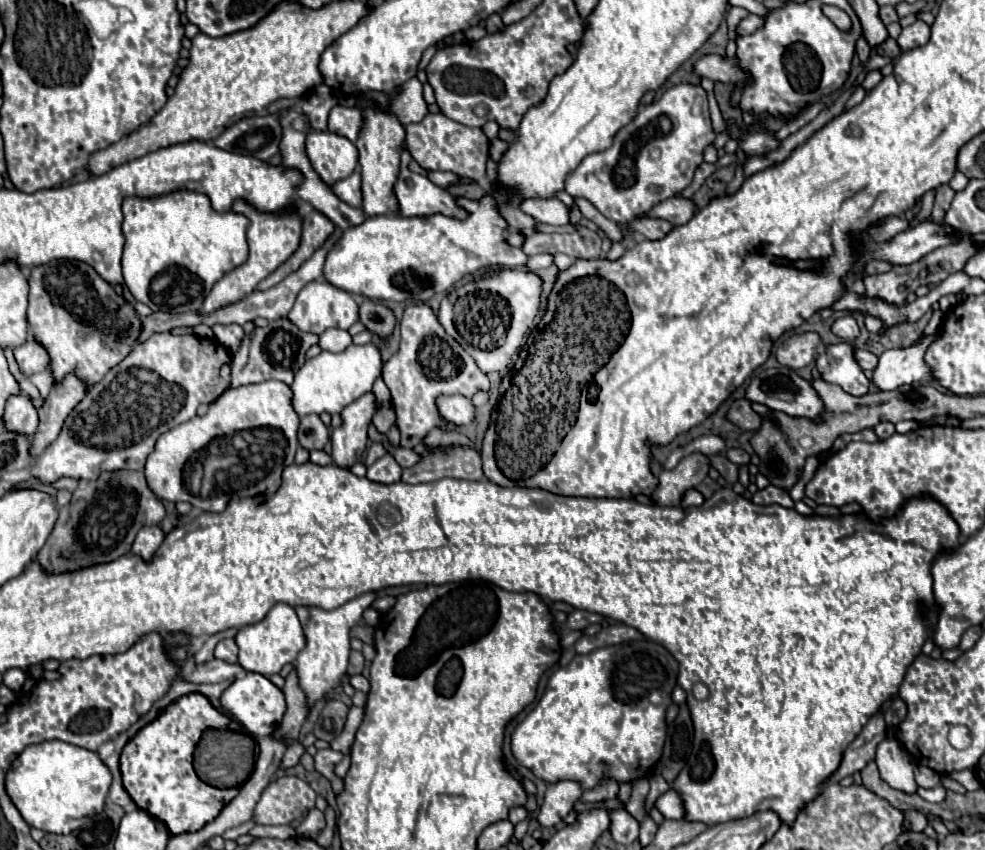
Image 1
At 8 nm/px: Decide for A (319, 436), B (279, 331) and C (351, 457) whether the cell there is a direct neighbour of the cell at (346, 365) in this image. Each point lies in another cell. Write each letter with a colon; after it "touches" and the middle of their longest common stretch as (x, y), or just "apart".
A: touches (309, 413)
B: touches (294, 373)
C: touches (353, 400)

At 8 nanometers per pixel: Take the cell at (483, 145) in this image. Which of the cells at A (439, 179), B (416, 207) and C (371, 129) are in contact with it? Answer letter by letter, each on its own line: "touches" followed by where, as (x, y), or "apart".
A: touches (445, 170)
B: touches (408, 150)
C: touches (404, 136)

